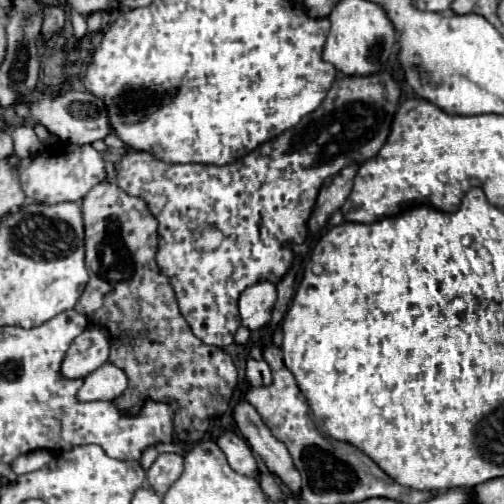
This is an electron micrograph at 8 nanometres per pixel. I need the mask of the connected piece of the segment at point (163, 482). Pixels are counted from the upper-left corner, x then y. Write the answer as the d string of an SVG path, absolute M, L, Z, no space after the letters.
M159 454L159 458L147 470L147 482L159 496L163 496L169 486L181 476L181 472L183 458L179 454Z

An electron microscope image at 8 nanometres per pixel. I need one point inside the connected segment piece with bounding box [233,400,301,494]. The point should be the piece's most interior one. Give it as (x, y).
(274, 454)

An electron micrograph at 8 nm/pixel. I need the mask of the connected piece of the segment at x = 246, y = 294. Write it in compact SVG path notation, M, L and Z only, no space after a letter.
M259 280L245 288L239 298L239 312L243 326L259 330L271 322L271 310L277 302L277 286L269 280Z

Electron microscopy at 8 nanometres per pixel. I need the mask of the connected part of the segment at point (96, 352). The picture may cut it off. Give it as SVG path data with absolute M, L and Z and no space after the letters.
M101 326L87 328L81 336L77 336L67 350L67 356L61 364L61 372L65 378L85 378L99 366L103 366L109 358L109 334Z

